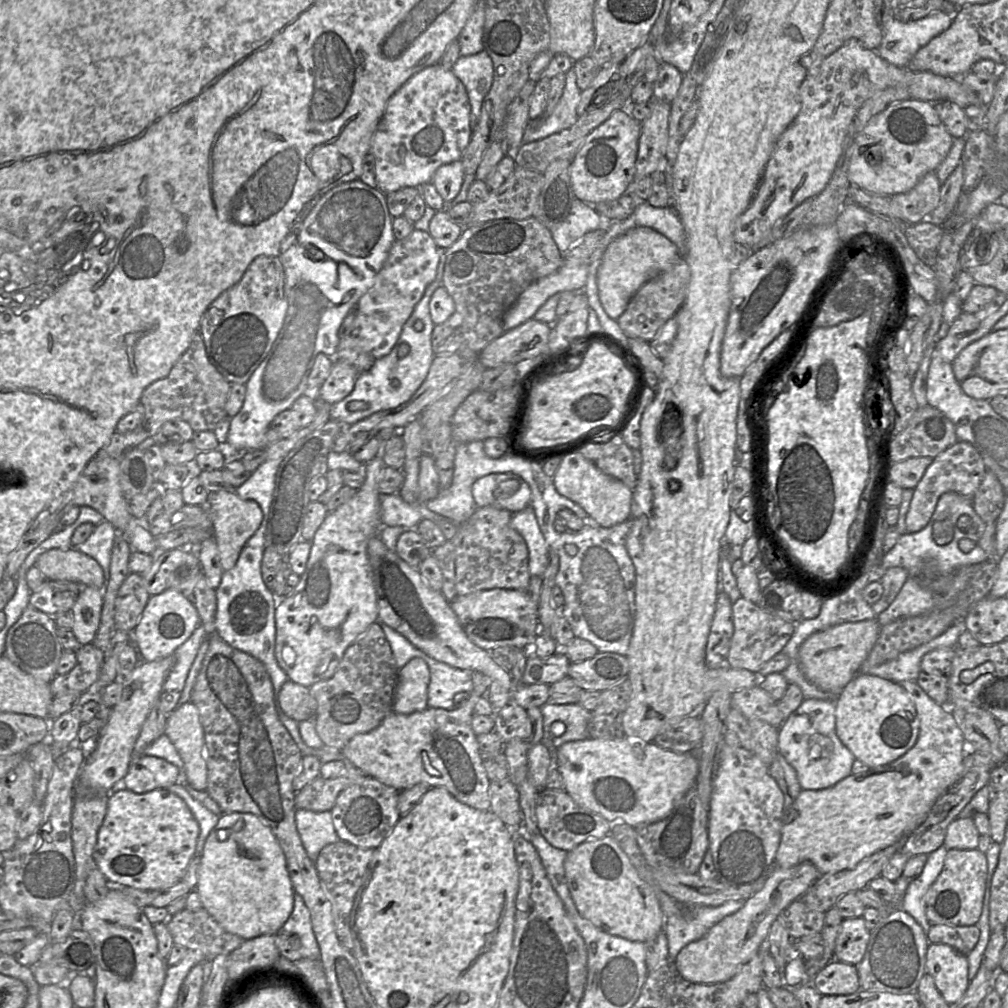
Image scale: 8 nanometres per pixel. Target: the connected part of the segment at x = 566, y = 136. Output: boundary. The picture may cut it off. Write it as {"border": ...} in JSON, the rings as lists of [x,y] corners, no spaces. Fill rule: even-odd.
{"border":[[[616,97],[607,105],[588,114],[579,116],[575,124],[573,124],[570,128],[564,129],[541,140],[523,143],[514,159],[516,166],[544,173],[547,167],[555,160],[568,159],[572,161],[580,147],[585,142],[586,137],[594,129],[604,123],[614,111],[626,109],[629,104],[629,100],[630,99],[625,97]]]}

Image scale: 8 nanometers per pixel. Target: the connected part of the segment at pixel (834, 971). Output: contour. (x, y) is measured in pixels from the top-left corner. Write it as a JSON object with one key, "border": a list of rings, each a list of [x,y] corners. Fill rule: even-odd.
{"border":[[[833,960],[811,980],[822,995],[851,995],[861,989],[856,966]]]}

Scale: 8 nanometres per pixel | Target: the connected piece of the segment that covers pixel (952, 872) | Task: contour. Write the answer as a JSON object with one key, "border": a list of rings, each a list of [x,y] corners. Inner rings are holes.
{"border":[[[977,848],[949,849],[944,866],[925,897],[926,917],[931,924],[976,925],[981,916],[987,880],[987,858]]]}

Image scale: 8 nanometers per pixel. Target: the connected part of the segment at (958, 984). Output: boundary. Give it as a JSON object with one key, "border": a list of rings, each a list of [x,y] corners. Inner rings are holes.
{"border":[[[929,944],[925,972],[933,977],[938,991],[949,1005],[958,1002],[970,984],[966,955],[947,944]]]}

